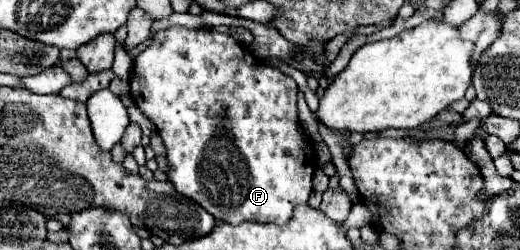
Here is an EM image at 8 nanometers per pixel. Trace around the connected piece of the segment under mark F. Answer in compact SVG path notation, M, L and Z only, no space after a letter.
M174 25L168 29L158 31L152 37L152 43L134 59L134 73L130 79L130 95L140 107L140 111L156 125L158 135L164 141L166 147L166 159L168 159L168 181L176 187L178 193L194 199L200 203L212 217L222 219L224 223L230 225L240 225L244 221L254 221L254 223L276 223L284 225L292 217L292 209L300 203L308 201L308 195L312 193L312 175L314 175L314 145L310 137L302 131L300 121L298 121L298 109L296 109L296 93L298 87L294 79L286 77L278 69L270 67L264 61L258 61L248 49L242 49L240 43L234 41L228 33L220 33L216 29L188 29L182 25Z

